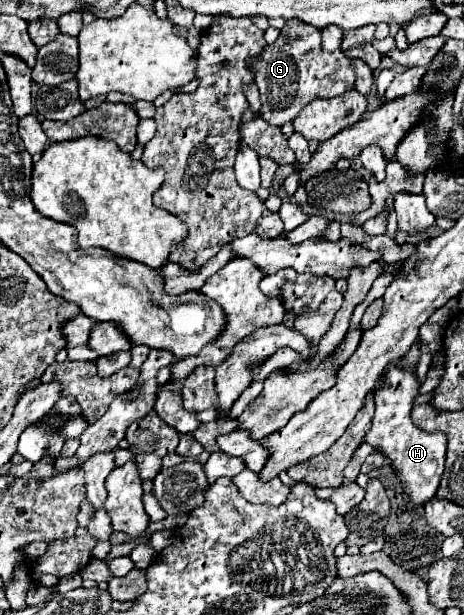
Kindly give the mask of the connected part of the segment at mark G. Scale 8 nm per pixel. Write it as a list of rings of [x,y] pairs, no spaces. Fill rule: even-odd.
[[[298,19],[286,21],[278,41],[274,45],[266,45],[258,57],[258,63],[252,67],[256,71],[256,85],[262,101],[260,117],[276,127],[292,121],[312,99],[336,97],[352,89],[356,81],[346,55],[340,49],[332,53],[322,51],[320,29],[308,23],[298,23]]]

